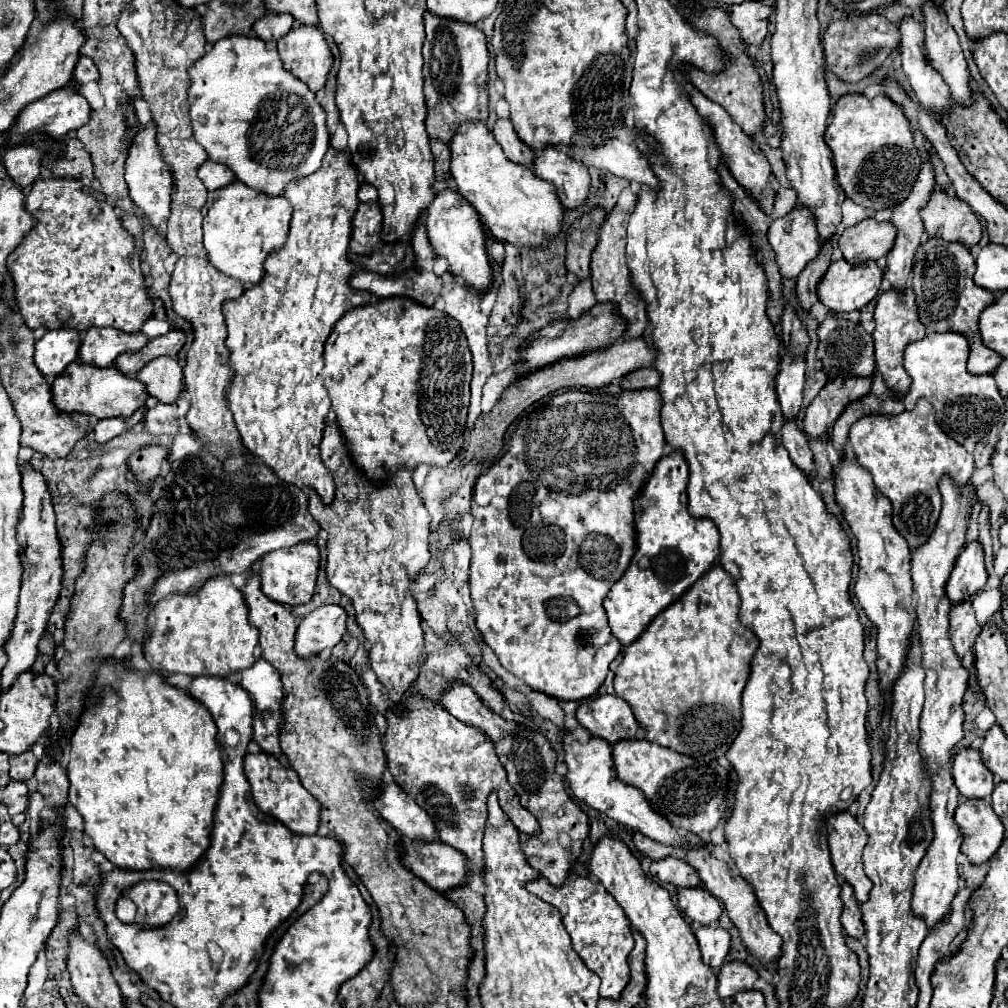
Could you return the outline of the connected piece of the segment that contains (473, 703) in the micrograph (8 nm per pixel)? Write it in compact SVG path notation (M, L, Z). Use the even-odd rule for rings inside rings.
M450 684L442 696L446 710L464 724L478 724L478 714L486 710L480 698L466 684Z

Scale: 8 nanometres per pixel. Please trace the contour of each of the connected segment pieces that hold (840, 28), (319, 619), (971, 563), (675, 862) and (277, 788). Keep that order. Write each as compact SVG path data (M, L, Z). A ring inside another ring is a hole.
M862 14L860 18L856 18L856 22L852 20L830 22L822 42L826 68L844 82L860 82L866 76L870 76L878 66L882 66L888 54L900 44L900 30L886 16Z
M326 604L300 620L296 630L296 654L310 658L328 648L334 648L346 632L346 612L342 606Z
M970 542L958 556L952 576L948 580L946 592L952 604L958 604L962 600L968 600L968 596L980 592L988 580L986 568L984 568L984 550L982 544Z
M670 856L668 858L662 858L658 862L652 862L650 874L652 874L652 878L656 878L660 882L670 882L676 888L700 886L700 878L694 872L694 868L688 866L684 860L670 858Z
M258 752L258 754L246 754L244 756L244 772L246 778L250 782L252 788L252 796L256 806L264 812L274 816L278 822L282 822L288 830L296 832L296 834L316 834L318 824L320 824L320 806L314 800L314 796L302 786L298 774L292 768L286 768L286 780L284 782L272 782L270 780L270 770L272 768L282 768L278 758L266 754L266 752Z

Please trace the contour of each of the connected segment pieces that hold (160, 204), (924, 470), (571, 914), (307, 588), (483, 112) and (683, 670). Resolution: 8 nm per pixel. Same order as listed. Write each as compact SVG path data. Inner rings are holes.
M154 122L148 128L140 128L130 148L126 160L126 184L130 198L142 210L152 226L160 226L170 216L170 194L172 194L172 174L166 162L162 160L160 148L156 144L156 126Z
M920 398L914 410L904 410L898 416L862 416L852 424L848 440L858 462L874 476L876 488L890 498L894 526L908 540L910 548L926 542L936 526L940 516L938 480L948 474L956 484L964 484L974 472L974 456L940 430L932 404L926 398Z
M570 876L562 886L550 886L546 878L538 878L534 882L528 882L526 888L538 898L542 898L544 902L558 908L558 912L562 914L566 932L572 938L574 950L584 960L584 964L592 972L596 972L602 980L600 996L618 1000L622 996L622 990L630 982L628 954L634 948L630 922L624 916L624 910L618 906L618 902L606 892L602 884L596 884L594 880L584 876Z
M302 542L298 546L292 546L290 550L274 550L260 558L260 570L258 570L260 588L274 602L280 602L286 606L306 604L306 602L310 602L310 598L314 594L318 562L320 562L320 552L314 542Z
M424 16L426 42L424 54L424 94L428 104L426 130L430 138L450 144L460 122L488 120L488 48L486 38L476 26L446 22L446 18Z
M716 564L680 600L660 612L648 630L624 650L614 676L614 692L630 704L638 724L646 730L646 740L702 762L712 762L726 754L740 732L740 698L750 674L750 660L758 648L756 634L740 624L738 608L740 598L734 578Z

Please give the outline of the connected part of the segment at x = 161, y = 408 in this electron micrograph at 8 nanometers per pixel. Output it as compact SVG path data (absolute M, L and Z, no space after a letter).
M180 396L178 400L174 400L172 404L162 404L158 402L154 408L150 408L146 412L146 430L150 434L188 434L192 438L194 432L190 428L190 424L186 424L186 412L188 412L188 398Z

